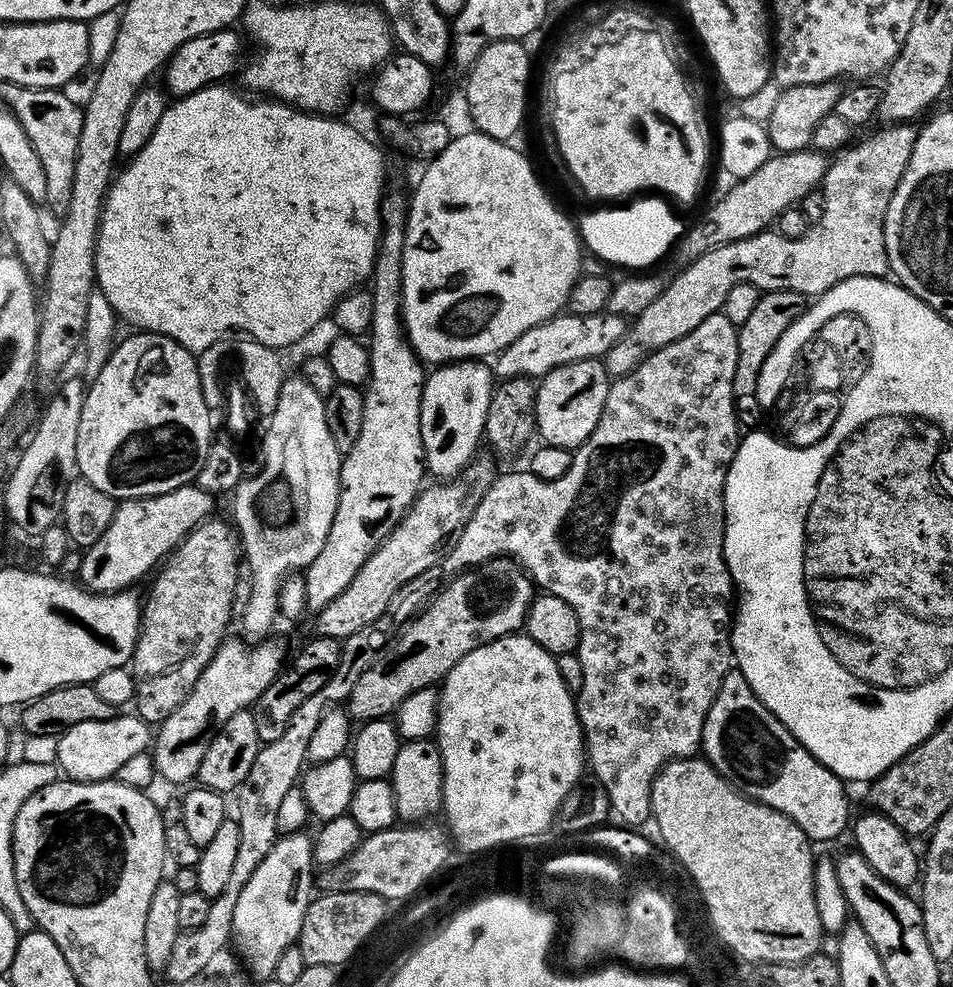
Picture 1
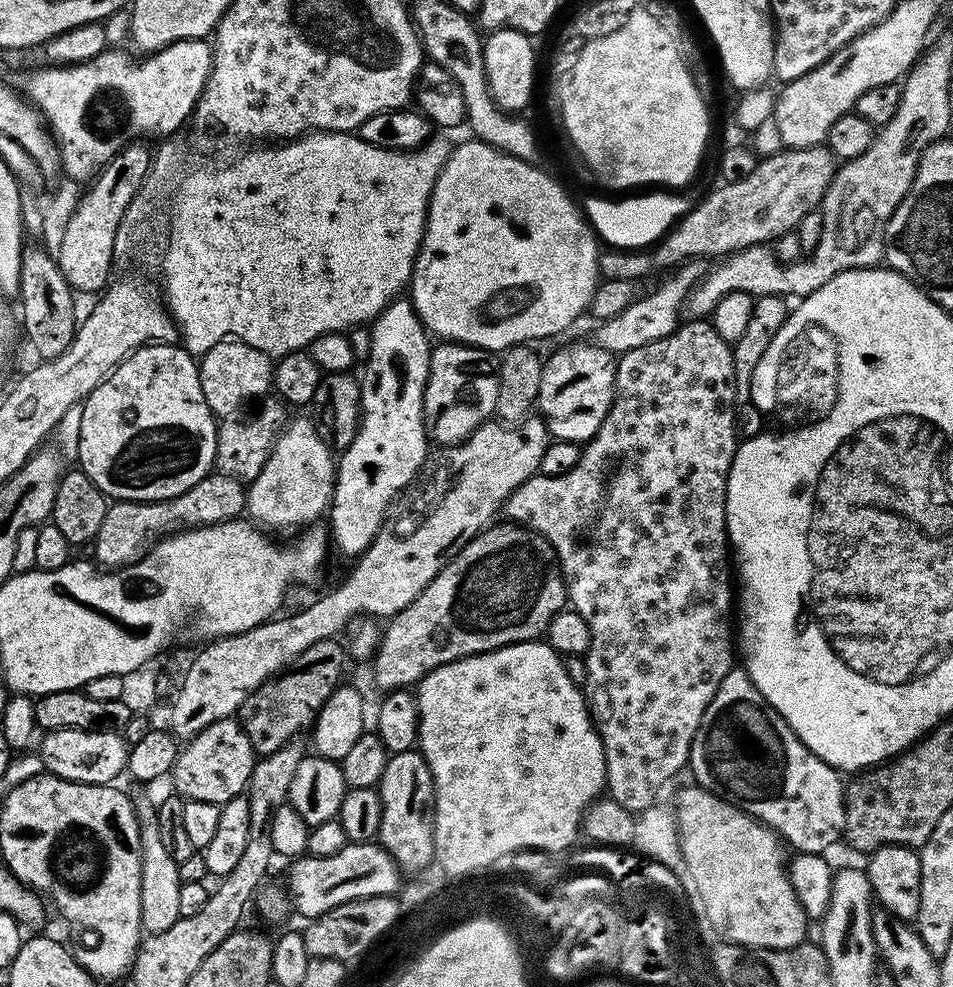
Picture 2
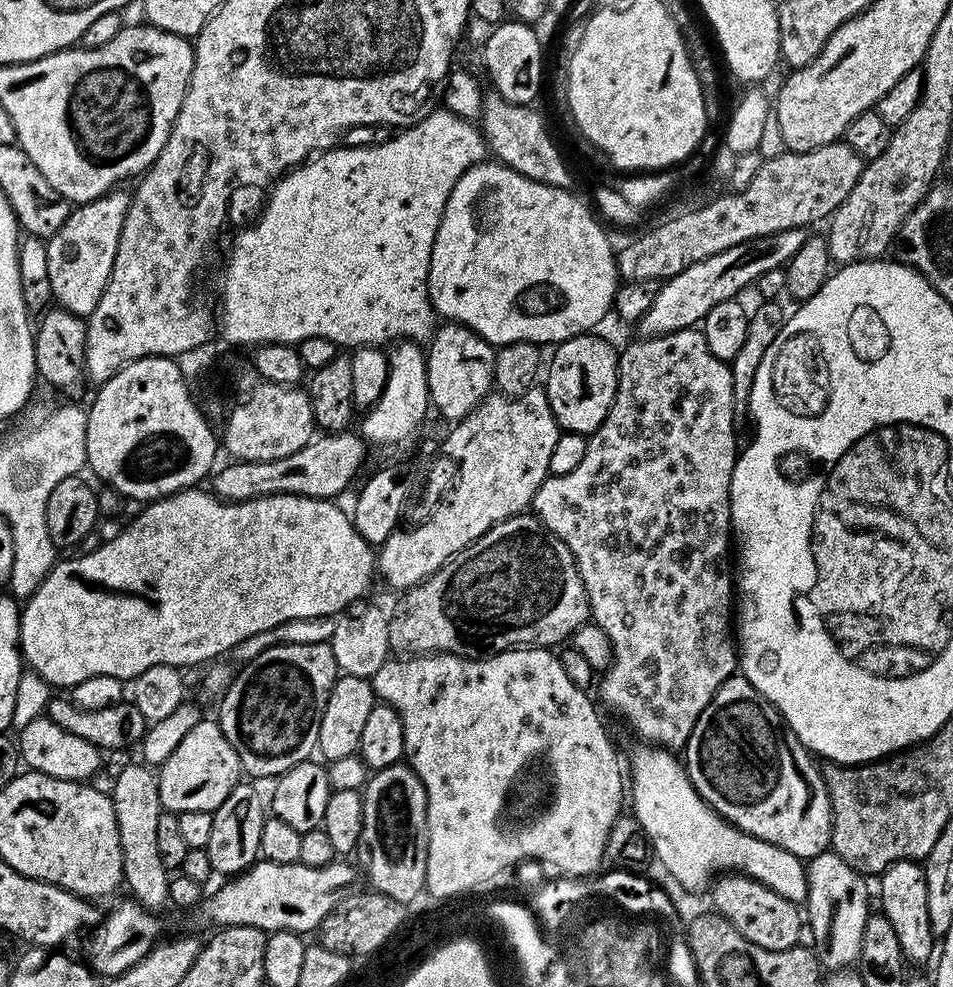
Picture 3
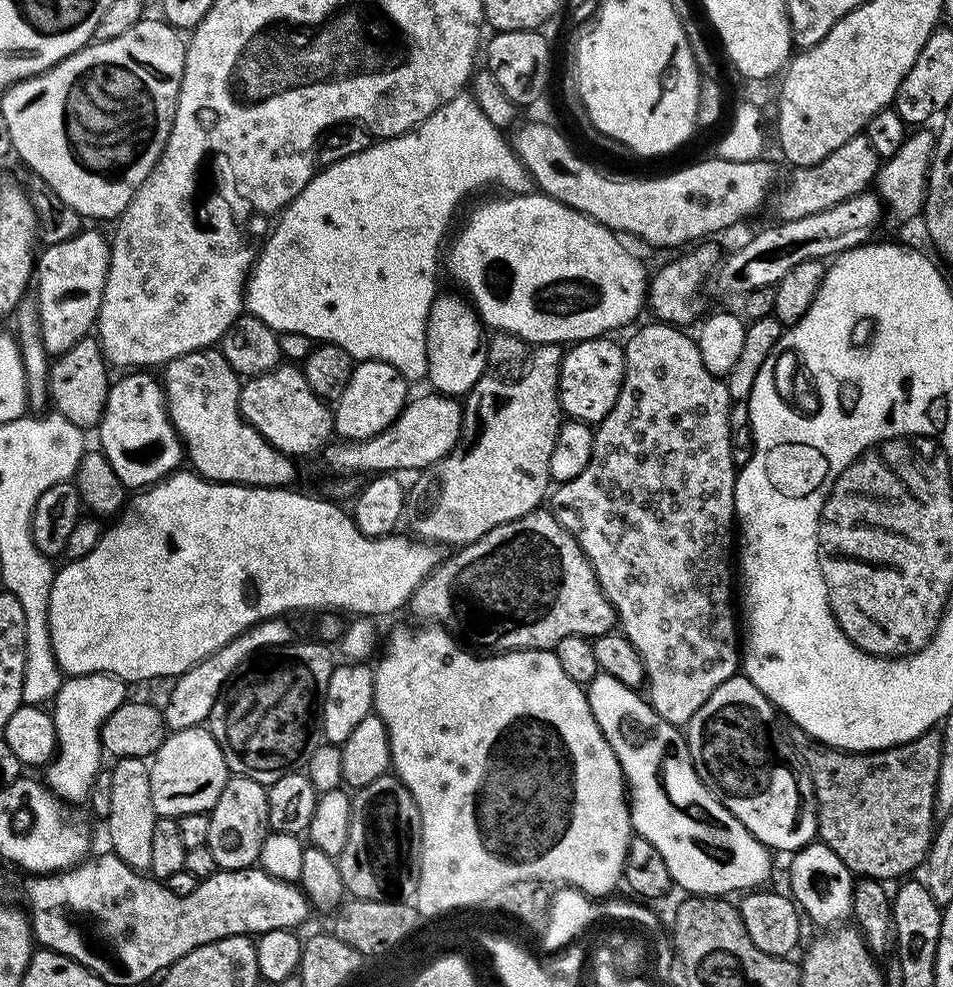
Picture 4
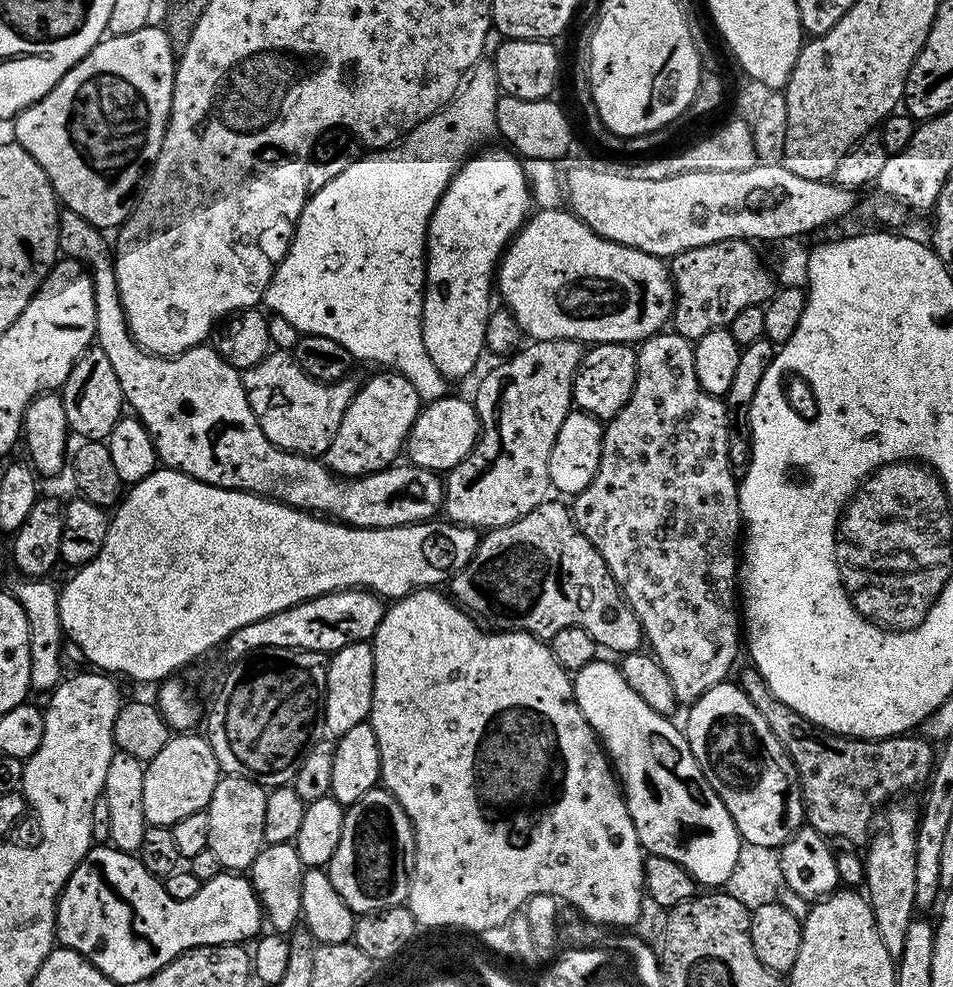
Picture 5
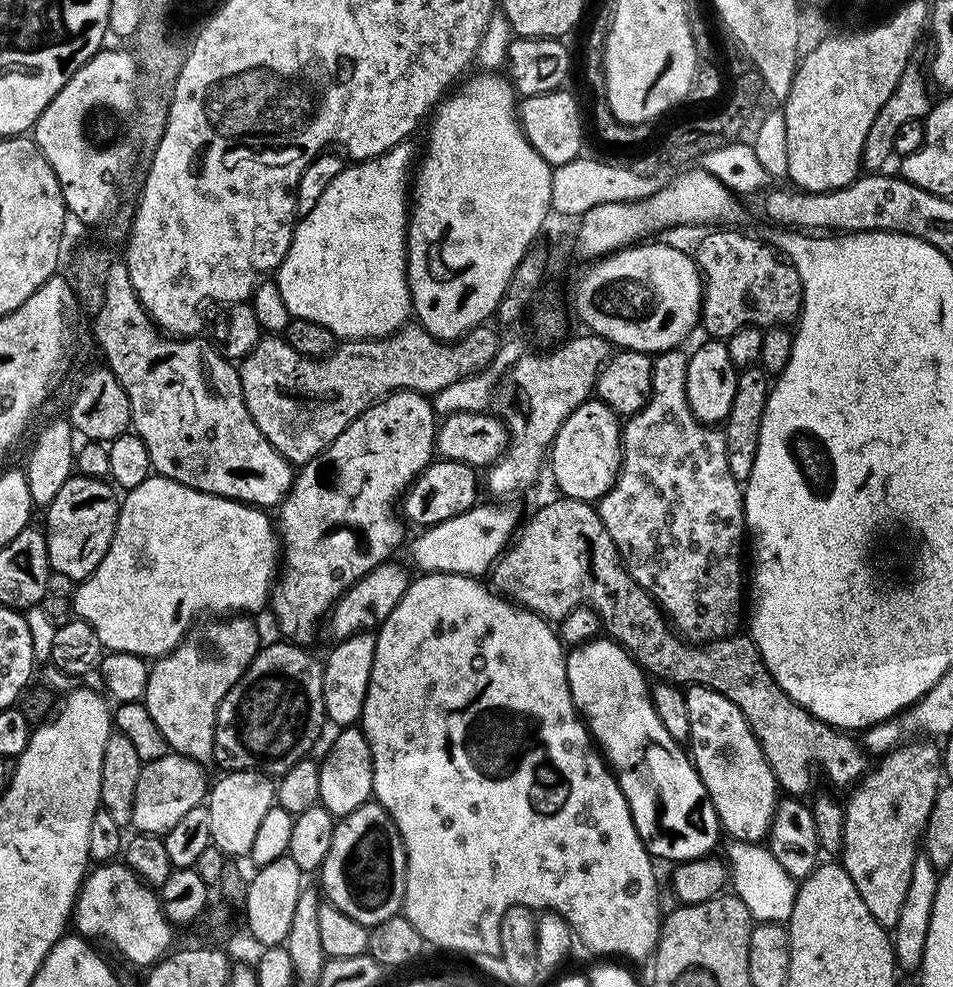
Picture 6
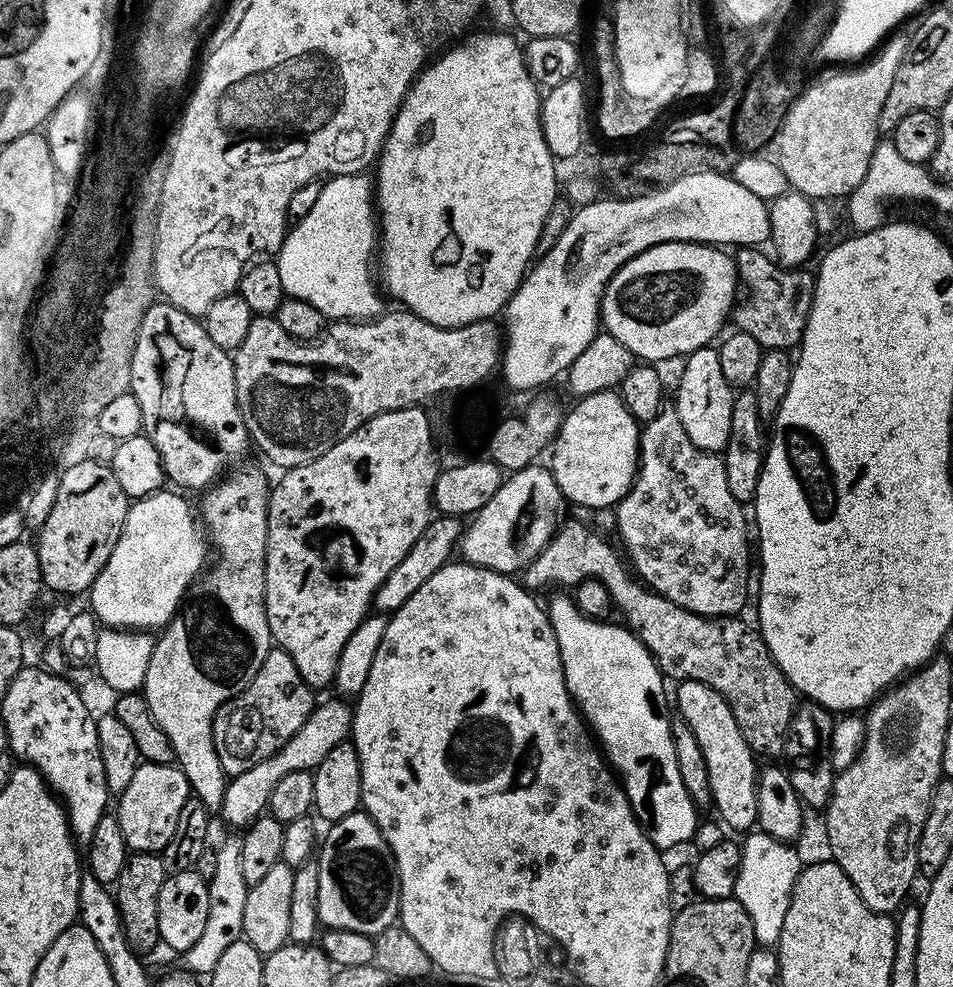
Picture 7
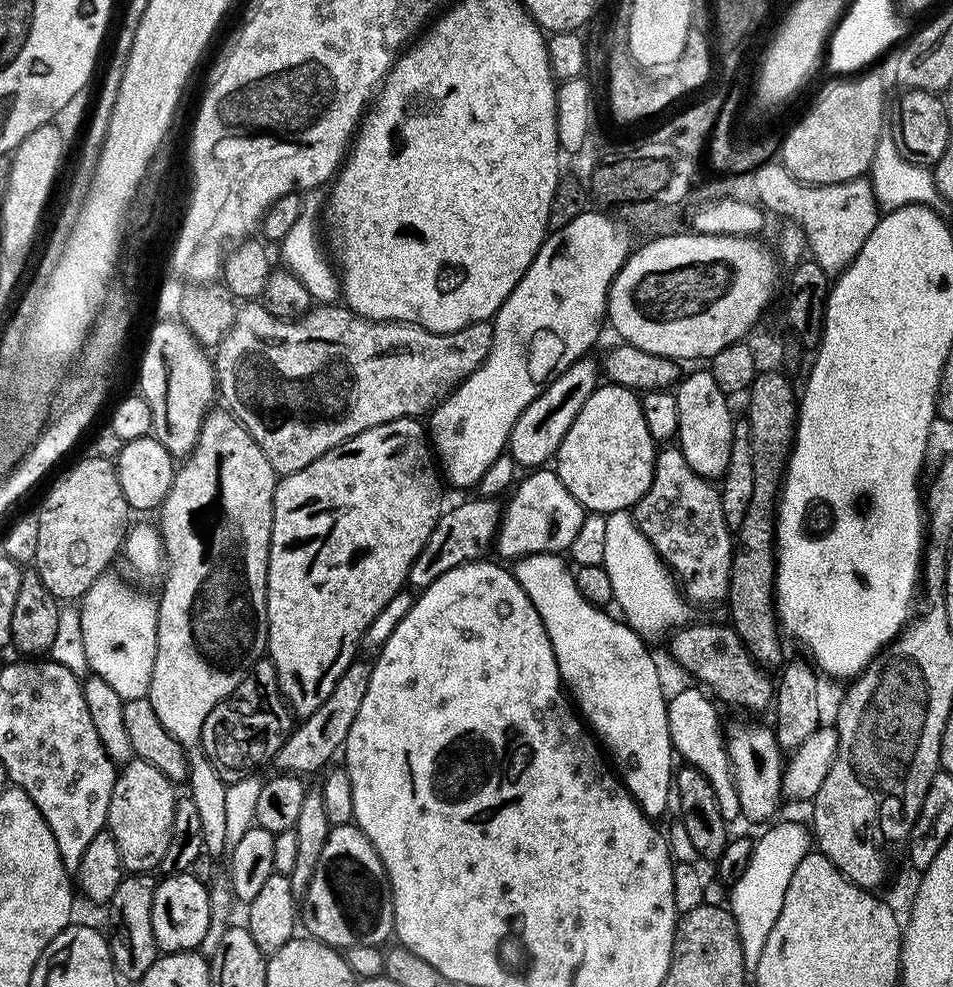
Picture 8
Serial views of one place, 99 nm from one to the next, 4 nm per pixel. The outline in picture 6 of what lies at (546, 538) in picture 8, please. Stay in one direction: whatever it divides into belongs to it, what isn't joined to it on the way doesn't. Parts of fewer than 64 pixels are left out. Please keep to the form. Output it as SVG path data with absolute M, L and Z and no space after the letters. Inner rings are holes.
M512 502L477 503L475 508L466 510L446 522L425 527L424 532L412 544L412 560L420 567L421 573L449 572L463 576L483 577L505 548L512 543L522 524L520 512Z

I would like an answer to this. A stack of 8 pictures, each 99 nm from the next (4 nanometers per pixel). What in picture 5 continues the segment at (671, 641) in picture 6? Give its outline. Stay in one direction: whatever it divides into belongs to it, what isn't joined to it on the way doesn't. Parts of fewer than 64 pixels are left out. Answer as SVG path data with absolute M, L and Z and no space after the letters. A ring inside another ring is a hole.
M555 498L543 500L537 508L530 510L530 514L526 514L506 526L485 531L479 537L475 556L472 557L471 562L463 570L452 577L450 587L452 587L452 592L450 591L451 599L455 600L465 612L471 614L473 617L479 618L485 625L491 626L496 630L503 630L505 632L529 632L536 639L548 642L551 641L554 634L558 634L558 630L566 630L566 626L578 626L582 630L590 633L596 639L597 645L601 649L609 648L610 651L616 652L615 654L639 652L645 643L642 626L638 622L634 610L628 605L626 598L620 592L619 586L614 582L614 578L610 574L610 570L606 566L602 554L598 554L598 550L590 542L590 538L576 525L576 520L572 517L571 507L567 503L559 504ZM745 667L744 677L738 683L744 692L758 706L762 718L770 726L770 730L782 742L782 746L788 752L788 757L796 767L796 778L800 782L800 793L804 799L804 818L807 827L813 828L819 836L829 841L845 840L845 845L863 845L870 835L870 825L878 810L883 809L899 792L908 792L911 788L919 789L932 775L934 767L934 748L929 741L920 734L905 734L902 736L888 736L884 740L862 740L855 736L839 736L836 732L827 732L825 728L819 728L814 722L810 722L798 710L790 710L775 696L766 686L762 674L755 668Z

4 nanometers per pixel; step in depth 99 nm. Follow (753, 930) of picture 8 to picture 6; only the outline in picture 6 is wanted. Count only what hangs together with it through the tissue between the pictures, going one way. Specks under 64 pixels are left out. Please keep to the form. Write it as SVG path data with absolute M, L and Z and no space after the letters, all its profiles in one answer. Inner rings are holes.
M741 840L729 843L727 863L730 865L730 884L734 894L746 902L753 921L762 924L784 924L794 908L797 880L782 870L778 858L763 843L747 844Z

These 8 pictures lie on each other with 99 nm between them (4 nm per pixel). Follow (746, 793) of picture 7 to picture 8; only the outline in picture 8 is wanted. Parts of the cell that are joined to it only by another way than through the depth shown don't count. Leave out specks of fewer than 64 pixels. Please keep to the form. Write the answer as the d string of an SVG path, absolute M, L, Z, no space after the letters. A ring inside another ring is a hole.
M703 687L684 688L667 697L668 702L668 733L675 755L681 761L706 774L710 787L718 798L718 806L722 810L722 818L729 822L739 821L740 803L736 789L736 773L728 757L725 729L720 729L720 712L717 701Z

